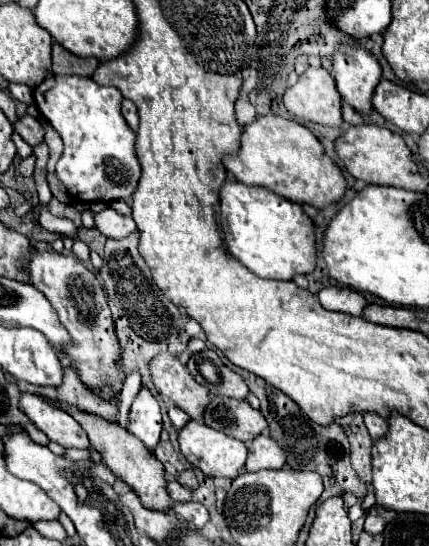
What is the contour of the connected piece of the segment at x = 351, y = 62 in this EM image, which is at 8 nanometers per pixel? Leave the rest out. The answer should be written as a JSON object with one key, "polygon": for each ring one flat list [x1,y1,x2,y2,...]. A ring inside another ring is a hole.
{"polygon":[[358,44,340,46,332,58,332,64,332,74,342,100,362,114,372,114,372,94,382,74,382,68,372,52]]}

